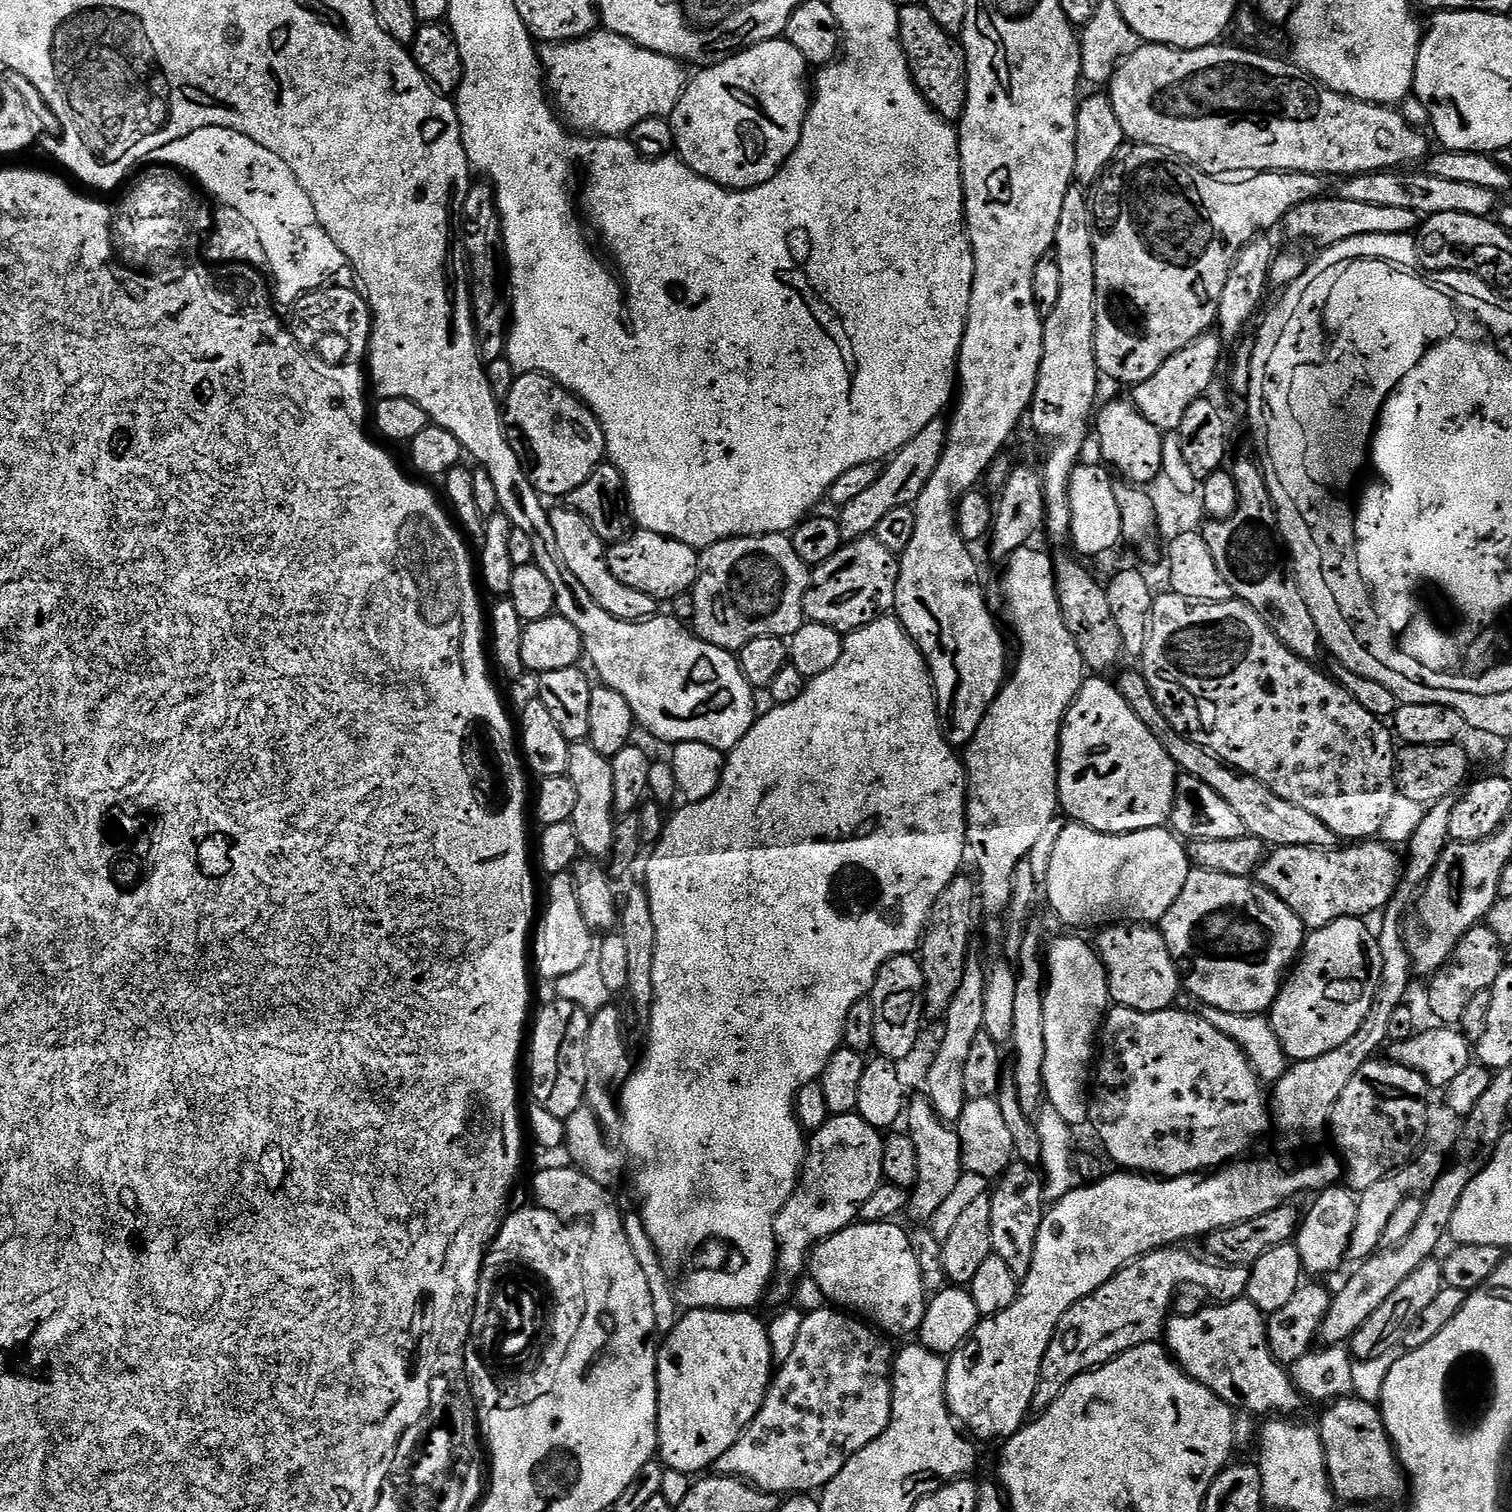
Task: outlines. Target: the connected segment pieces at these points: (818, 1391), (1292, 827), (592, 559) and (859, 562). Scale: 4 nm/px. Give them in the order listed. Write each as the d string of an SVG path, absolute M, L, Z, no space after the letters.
M832 1306L824 1307L828 1308L820 1308L817 1312L812 1313L809 1311L805 1315L794 1350L791 1351L790 1358L787 1359L786 1363L775 1369L772 1383L768 1386L768 1392L764 1396L758 1414L748 1423L748 1429L740 1435L738 1442L734 1442L734 1446L730 1446L730 1450L726 1450L726 1454L722 1454L722 1458L716 1460L714 1468L719 1475L737 1476L759 1488L762 1492L812 1494L826 1487L830 1480L842 1470L852 1455L857 1454L868 1443L874 1442L886 1430L891 1421L894 1348L887 1344L889 1341L871 1323L865 1322L847 1311L837 1310Z
M1139 671L1124 672L1120 677L1115 677L1114 683L1119 688L1122 698L1126 698L1130 710L1134 710L1134 714L1138 714L1138 718L1142 718L1142 726L1146 726L1146 730L1150 730L1150 734L1154 734L1154 738L1158 738L1162 750L1166 750L1166 754L1170 754L1170 758L1176 763L1177 769L1185 776L1193 776L1202 782L1206 782L1206 786L1210 786L1210 790L1216 791L1238 814L1247 835L1258 838L1265 846L1271 846L1272 848L1289 848L1290 846L1337 847L1338 838L1334 834L1334 830L1330 830L1330 826L1326 826L1326 822L1321 822L1316 815L1310 814L1310 810L1302 810L1302 806L1294 806L1294 802L1286 802L1286 798L1278 798L1278 794L1274 794L1274 790L1270 790L1265 784L1258 782L1258 778L1254 778L1245 772L1239 772L1236 768L1231 768L1229 764L1225 764L1214 753L1209 752L1207 748L1198 746L1186 736L1179 736L1174 730L1174 726L1170 726L1170 722L1166 722L1162 710L1154 702L1154 694L1148 689L1146 678Z
M561 506L552 508L548 513L550 526L554 526L554 539L558 541L558 547L562 559L570 566L570 571L575 574L582 586L590 593L590 598L606 610L606 614L614 614L619 620L650 620L658 612L658 601L650 594L642 594L642 590L630 590L630 586L622 586L618 578L614 576L608 565L608 548L604 540L598 538L594 526L578 514L573 508Z
M875 535L863 536L861 540L854 540L845 543L844 547L838 550L838 554L834 554L834 558L830 558L830 562L822 562L815 565L811 569L808 589L806 590L806 598L804 599L805 617L813 624L821 624L822 626L830 626L841 634L847 634L857 628L865 628L870 622L879 620L881 616L891 613L896 607L896 587L898 586L898 578L900 577L900 562L897 553L886 550L886 546L882 546L882 542L876 540Z

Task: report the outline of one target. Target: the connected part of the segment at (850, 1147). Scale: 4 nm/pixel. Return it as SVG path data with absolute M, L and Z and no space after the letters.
M847 1112L841 1116L829 1115L824 1125L811 1133L810 1143L804 1154L804 1167L800 1169L800 1181L796 1183L794 1194L786 1202L786 1206L782 1206L774 1221L778 1251L774 1279L766 1293L769 1301L772 1299L776 1306L787 1305L800 1275L805 1275L812 1249L827 1236L838 1234L843 1228L857 1223L862 1206L866 1206L866 1201L872 1197L874 1190L885 1183L883 1149L884 1136L881 1129L870 1126L870 1122L863 1120L856 1112Z

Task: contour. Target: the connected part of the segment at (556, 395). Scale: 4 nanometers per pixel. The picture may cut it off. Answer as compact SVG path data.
M540 372L519 373L514 386L510 388L510 394L502 401L502 419L510 446L514 446L514 450L524 461L528 477L536 491L545 498L566 498L574 490L578 490L578 486L582 486L582 482L586 482L590 474L594 474L599 464L605 463L608 447L598 418L584 401L573 392L567 392L551 376L543 376Z

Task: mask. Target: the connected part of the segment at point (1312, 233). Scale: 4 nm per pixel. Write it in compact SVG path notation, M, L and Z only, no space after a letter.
M1339 194L1333 200L1303 200L1292 207L1282 221L1285 228L1296 240L1321 240L1321 245L1337 244L1355 236L1370 234L1398 234L1406 236L1417 231L1422 217L1414 210L1397 210L1395 206L1365 206L1362 202L1346 202Z

